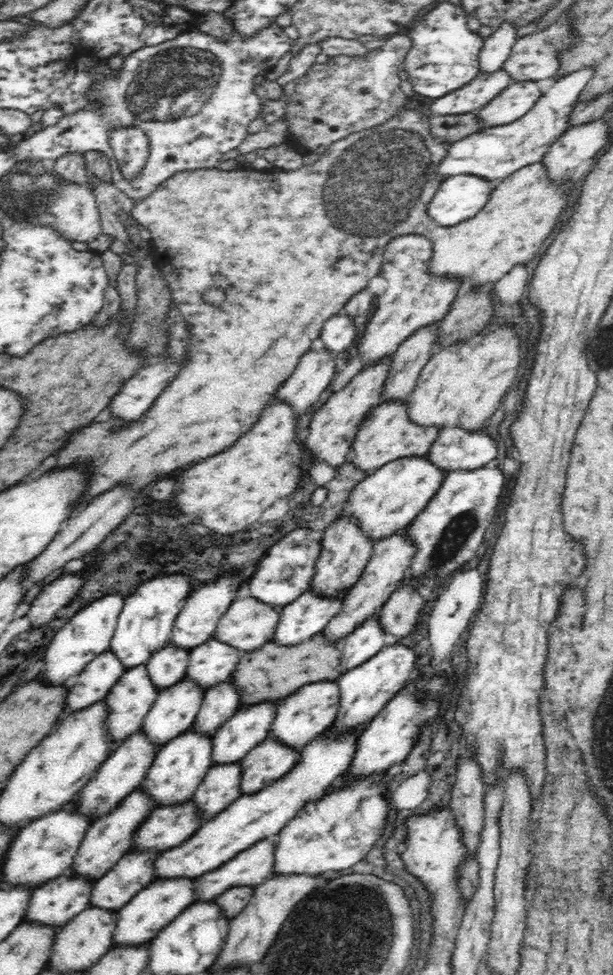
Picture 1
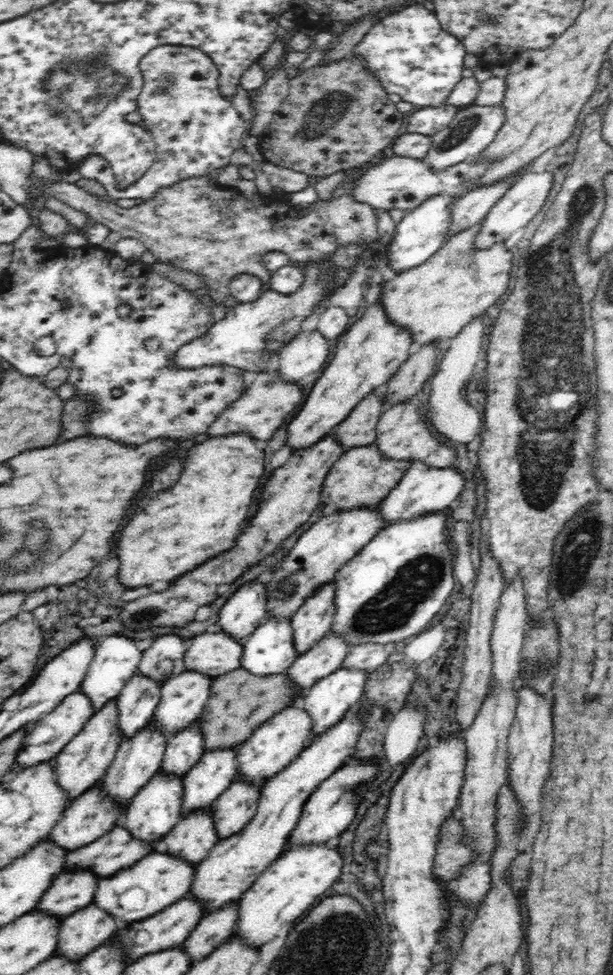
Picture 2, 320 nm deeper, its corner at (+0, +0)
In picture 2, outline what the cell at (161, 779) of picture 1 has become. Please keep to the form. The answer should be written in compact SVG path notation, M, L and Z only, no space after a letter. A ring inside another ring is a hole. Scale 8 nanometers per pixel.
M158 772L152 780L132 798L126 807L122 826L142 842L158 842L162 840L181 819L181 802L183 796L182 776L166 776Z

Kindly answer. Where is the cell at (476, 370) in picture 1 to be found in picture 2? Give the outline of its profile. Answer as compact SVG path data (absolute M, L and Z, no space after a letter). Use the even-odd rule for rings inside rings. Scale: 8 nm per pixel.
M409 400L398 402L385 408L376 425L376 440L378 450L384 458L394 460L412 460L425 462L426 466L434 468L451 467L456 458L456 448L442 444L430 431L431 423L424 419L424 414L416 409Z

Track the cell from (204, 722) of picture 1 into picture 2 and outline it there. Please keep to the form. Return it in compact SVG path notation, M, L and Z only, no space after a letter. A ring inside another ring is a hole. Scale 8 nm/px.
M199 719L169 738L159 772L184 776L205 753Z

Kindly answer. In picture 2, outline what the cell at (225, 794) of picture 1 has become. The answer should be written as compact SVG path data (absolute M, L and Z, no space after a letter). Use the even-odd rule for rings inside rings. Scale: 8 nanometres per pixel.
M211 805L182 817L164 836L160 848L162 852L166 850L168 854L174 854L197 865L208 856L218 841Z

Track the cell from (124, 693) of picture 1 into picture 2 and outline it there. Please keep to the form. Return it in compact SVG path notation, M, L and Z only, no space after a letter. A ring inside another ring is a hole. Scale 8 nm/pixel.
M112 698L100 710L96 711L82 727L82 730L66 744L54 759L54 772L58 786L68 795L68 800L76 799L88 788L97 785L106 769L114 760L120 743L124 740L119 731L117 699Z

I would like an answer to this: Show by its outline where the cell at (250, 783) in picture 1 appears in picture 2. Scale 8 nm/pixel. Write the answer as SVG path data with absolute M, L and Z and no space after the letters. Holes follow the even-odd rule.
M238 776L213 802L213 821L219 840L238 834L256 814L262 784L249 784Z

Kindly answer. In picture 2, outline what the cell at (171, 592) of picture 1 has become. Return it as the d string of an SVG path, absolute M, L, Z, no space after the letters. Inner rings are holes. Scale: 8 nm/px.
M112 634L98 640L95 646L94 660L86 671L79 688L86 696L89 696L93 710L98 711L106 702L110 702L112 698L117 698L124 685L138 673L137 668L142 660L143 652L136 649L137 641L138 636L133 634L129 638L120 634Z

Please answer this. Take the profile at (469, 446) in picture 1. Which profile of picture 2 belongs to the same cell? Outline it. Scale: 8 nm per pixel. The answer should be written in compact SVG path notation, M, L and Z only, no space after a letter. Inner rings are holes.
M412 461L408 470L402 475L400 482L389 492L379 504L381 518L386 525L399 521L410 521L422 514L446 511L457 505L458 495L464 488L465 481L455 467L434 468L425 462Z

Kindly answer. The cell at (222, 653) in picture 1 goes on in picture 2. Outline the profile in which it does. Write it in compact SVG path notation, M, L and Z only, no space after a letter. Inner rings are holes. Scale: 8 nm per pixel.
M196 670L180 672L174 678L166 679L161 686L160 702L152 715L151 722L168 736L184 730L188 724L197 720L204 710L206 701L210 698L210 685L214 678Z

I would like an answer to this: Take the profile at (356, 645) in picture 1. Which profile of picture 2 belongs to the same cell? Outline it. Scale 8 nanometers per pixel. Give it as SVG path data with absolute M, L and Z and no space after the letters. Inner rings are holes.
M338 668L336 672L324 676L310 686L306 696L296 698L292 705L303 708L310 715L312 724L309 738L314 740L314 736L324 734L330 726L338 724L344 718L344 714L362 704L364 685L368 676L365 670L348 670L347 668Z

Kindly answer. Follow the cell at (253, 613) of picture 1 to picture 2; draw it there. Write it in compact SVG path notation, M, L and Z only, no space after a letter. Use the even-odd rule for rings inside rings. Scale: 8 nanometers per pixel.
M219 628L206 629L206 634L190 638L184 654L185 669L196 670L216 678L241 666L242 640L234 640Z

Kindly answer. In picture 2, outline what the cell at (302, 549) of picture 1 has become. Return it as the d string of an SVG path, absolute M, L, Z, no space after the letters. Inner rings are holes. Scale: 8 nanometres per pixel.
M246 581L220 609L215 628L243 641L267 620L266 599L266 584Z

